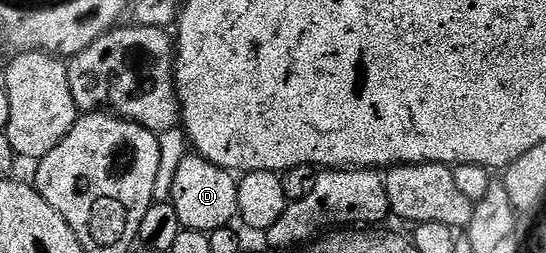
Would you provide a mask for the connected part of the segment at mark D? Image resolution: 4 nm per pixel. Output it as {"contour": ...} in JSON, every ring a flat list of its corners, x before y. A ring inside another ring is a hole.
{"contour":[[189,155,181,167,177,167,169,204,177,211,177,219,181,219,184,229,209,235,214,229,228,228,232,224,231,220,236,220,239,212,238,190,239,183,232,170,219,169,204,157]]}

